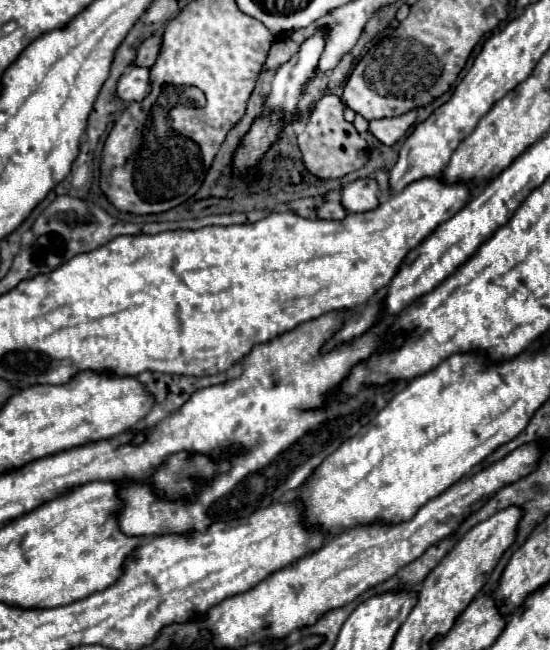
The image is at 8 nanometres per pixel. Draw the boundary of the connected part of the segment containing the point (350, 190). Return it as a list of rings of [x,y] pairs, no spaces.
[[[357,179],[343,187],[341,205],[351,213],[367,213],[379,205],[375,193],[377,193],[375,179]]]

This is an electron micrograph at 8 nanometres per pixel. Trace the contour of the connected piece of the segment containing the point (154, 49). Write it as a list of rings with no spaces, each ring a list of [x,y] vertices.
[[[149,37],[141,43],[141,47],[137,49],[137,55],[135,55],[135,61],[133,65],[139,65],[139,67],[151,67],[159,55],[159,47],[161,47],[161,39],[159,37]]]

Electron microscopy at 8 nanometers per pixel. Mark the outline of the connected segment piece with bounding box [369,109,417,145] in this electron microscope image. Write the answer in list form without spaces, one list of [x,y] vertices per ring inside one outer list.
[[[413,109],[411,113],[399,115],[399,117],[391,117],[391,119],[375,119],[369,123],[369,131],[383,143],[383,145],[393,145],[397,143],[407,129],[415,123],[417,117],[417,109]]]

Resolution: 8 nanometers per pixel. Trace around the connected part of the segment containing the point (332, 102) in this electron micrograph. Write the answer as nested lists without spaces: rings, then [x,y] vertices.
[[[325,95],[313,109],[305,131],[299,135],[299,149],[307,171],[319,179],[343,177],[355,169],[361,169],[369,159],[369,145],[357,133],[353,123],[343,119],[343,101],[337,95]]]

